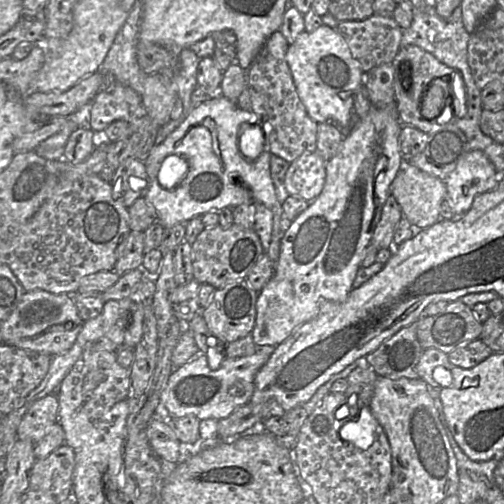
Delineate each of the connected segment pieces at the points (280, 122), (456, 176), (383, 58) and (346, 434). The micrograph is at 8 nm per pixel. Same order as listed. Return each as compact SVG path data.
M281 32L271 34L246 70L246 87L251 97L251 111L258 116L266 137L264 150L290 163L303 153L315 151L318 123L309 116L296 91L286 62L288 46Z
M470 150L445 177L445 200L449 202L455 214L463 215L471 208L478 195L496 187L499 176L484 152Z
M372 15L361 21L340 22L336 30L342 35L350 50L351 56L356 60L363 73L391 63L400 49L402 29L392 18Z
M364 407L357 416L341 427L340 438L362 450L369 448L375 440L375 419L369 407Z

